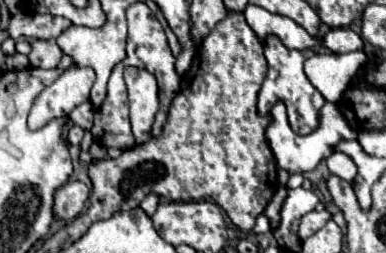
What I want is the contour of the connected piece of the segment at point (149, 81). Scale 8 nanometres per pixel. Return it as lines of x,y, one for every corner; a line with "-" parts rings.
125,68
125,84
129,88
133,136
137,144
143,144
151,138
151,126
159,110
157,78
147,70

